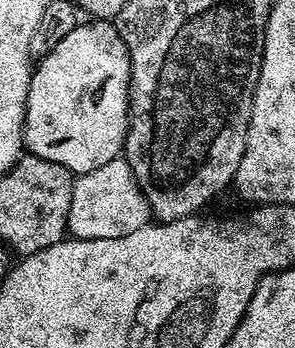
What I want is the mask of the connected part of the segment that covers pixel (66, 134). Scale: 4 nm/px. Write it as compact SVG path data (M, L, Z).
M106 19L80 23L52 51L33 66L26 104L24 145L33 156L60 163L68 171L81 175L104 167L123 152L130 111L130 52L119 26Z

